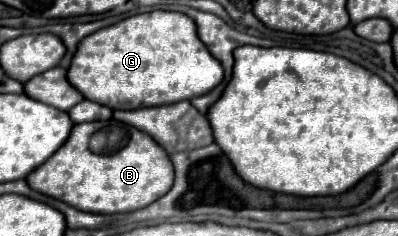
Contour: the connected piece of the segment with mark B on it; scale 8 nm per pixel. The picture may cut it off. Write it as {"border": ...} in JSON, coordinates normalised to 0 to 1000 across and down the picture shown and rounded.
{"border":[[[261,517],[186,525],[156,627],[146,627],[101,712],[80,720],[80,737],[65,754],[70,788],[101,822],[131,831],[206,898],[231,907],[337,898],[412,831],[437,763],[437,712],[412,627],[402,627],[377,576],[362,576],[362,559],[322,534],[327,576],[312,627],[286,653],[236,653],[221,619],[226,576],[261,534]]]}

